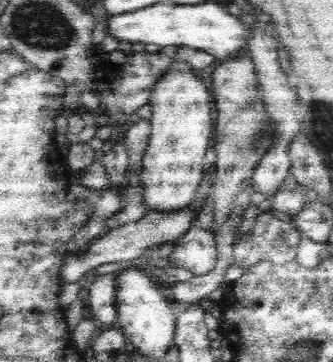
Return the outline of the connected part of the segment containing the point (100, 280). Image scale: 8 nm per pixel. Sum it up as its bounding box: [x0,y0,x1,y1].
[85,273,117,327]

